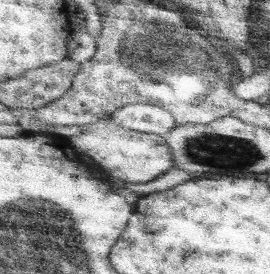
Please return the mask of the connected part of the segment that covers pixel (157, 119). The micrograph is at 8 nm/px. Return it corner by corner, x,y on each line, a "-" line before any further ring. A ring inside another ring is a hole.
134,103
121,107
112,114
116,125
142,133
168,135
174,127
174,117
170,111
147,103

